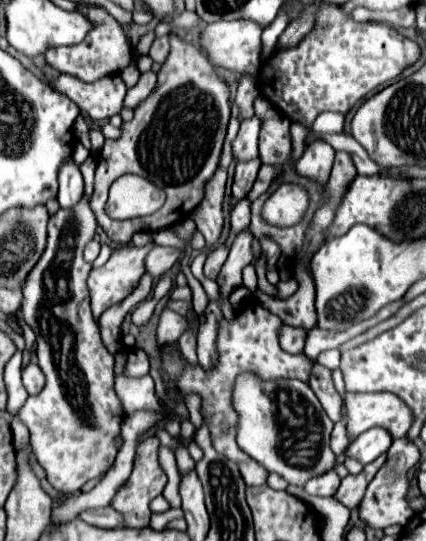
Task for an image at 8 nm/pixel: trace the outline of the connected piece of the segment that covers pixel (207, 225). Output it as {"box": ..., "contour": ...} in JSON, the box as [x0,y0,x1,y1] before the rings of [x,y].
{"box":[191,168,227,248],"contour":[[[217,168],[213,180],[209,180],[209,188],[205,188],[205,200],[195,208],[191,218],[197,224],[197,230],[205,236],[207,248],[213,248],[223,230],[223,192],[225,192],[227,172]]]}

